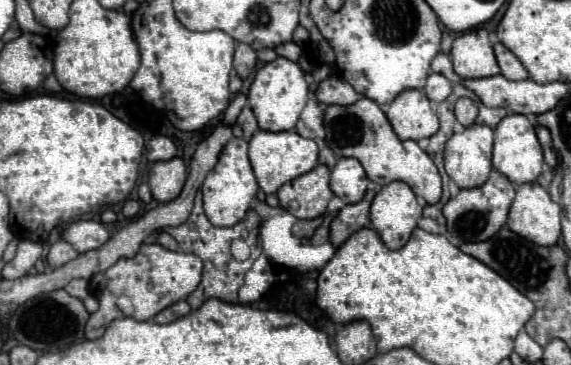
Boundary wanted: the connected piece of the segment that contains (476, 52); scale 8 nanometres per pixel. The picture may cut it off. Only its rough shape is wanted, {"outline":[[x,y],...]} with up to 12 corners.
{"outline":[[486,29],[456,37],[450,55],[462,79],[500,73]]}

